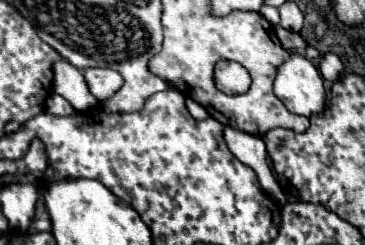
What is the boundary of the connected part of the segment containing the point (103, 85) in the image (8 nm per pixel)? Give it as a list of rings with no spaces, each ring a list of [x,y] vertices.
[[[85,69],[83,75],[85,75],[85,81],[89,85],[89,91],[99,101],[109,99],[123,85],[123,77],[117,71],[113,71],[113,69]]]

